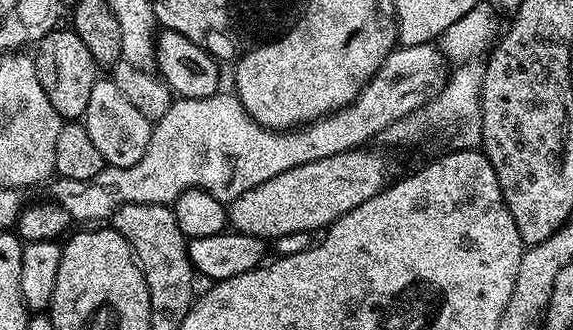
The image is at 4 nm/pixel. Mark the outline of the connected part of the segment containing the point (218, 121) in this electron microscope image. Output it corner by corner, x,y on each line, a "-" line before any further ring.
438,45
399,46
348,106
290,130
270,130
257,124
231,92
220,92
212,98
176,97
169,112
152,125
149,148
137,164
129,168
104,165
93,180
56,177
50,183
50,197
69,212
72,220
83,222
79,224
106,223
125,204
171,206
186,190
204,190
229,204
249,188
297,168
297,164
366,147
370,143
367,141
382,130
390,131
395,123
410,119
414,110
423,105
424,109
448,77
449,62

